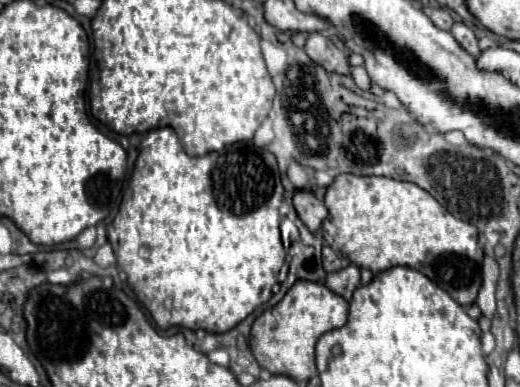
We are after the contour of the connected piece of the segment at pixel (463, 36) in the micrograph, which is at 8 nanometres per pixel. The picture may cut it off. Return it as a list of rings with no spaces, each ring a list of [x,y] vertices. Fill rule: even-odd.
[[[463,22],[453,24],[451,34],[455,36],[455,40],[459,42],[459,46],[461,46],[463,50],[471,52],[471,56],[475,56],[475,58],[477,58],[477,56],[481,54],[479,46],[477,46],[477,36],[475,36],[475,34],[473,34],[473,30],[471,30],[471,28],[467,28]]]

